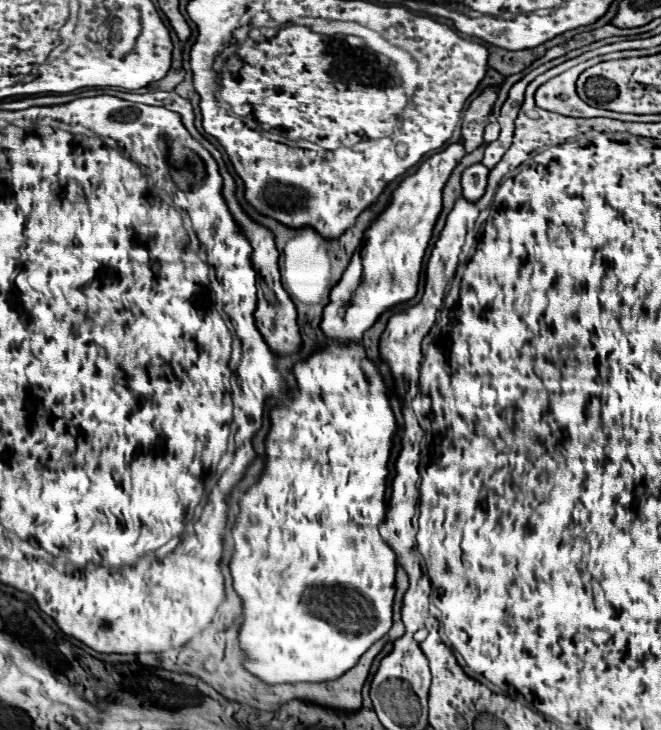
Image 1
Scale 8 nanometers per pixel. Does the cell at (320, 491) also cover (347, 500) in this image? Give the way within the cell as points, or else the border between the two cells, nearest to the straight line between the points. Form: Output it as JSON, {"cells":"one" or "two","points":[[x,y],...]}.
{"cells":"one","points":[[330,499]]}

